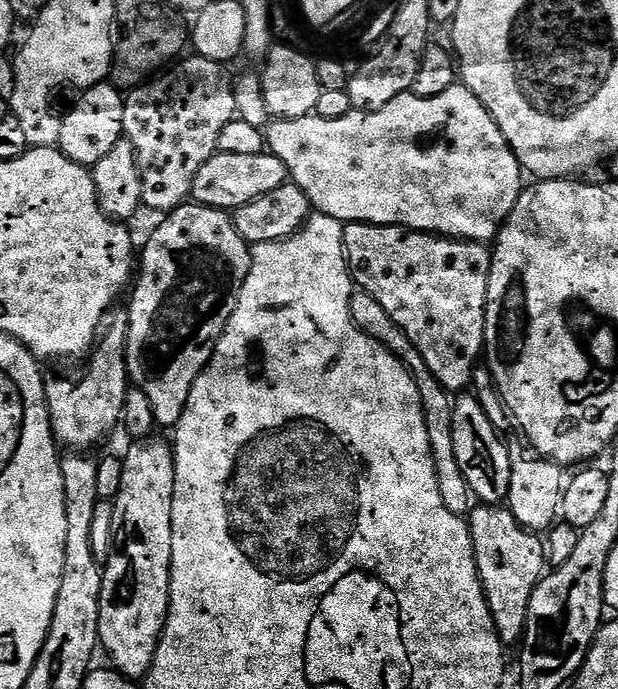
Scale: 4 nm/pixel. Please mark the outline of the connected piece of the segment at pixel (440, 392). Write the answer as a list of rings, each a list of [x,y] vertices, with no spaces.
[[[359,290],[353,291],[350,298],[350,318],[367,336],[374,338],[379,344],[386,346],[386,350],[390,350],[395,354],[414,378],[414,382],[418,386],[418,394],[422,398],[426,434],[430,434],[430,450],[432,451],[434,470],[438,478],[438,494],[442,494],[442,502],[446,506],[446,510],[450,510],[450,514],[467,517],[474,507],[474,497],[466,478],[462,474],[462,466],[458,466],[458,457],[454,454],[454,434],[452,433],[453,397],[448,389],[441,386],[438,378],[434,378],[430,366],[426,366],[426,362],[422,358],[422,354],[418,354],[414,342],[410,342],[410,338],[406,338],[402,326],[398,326],[398,322],[394,322],[394,318],[390,318],[390,314],[386,314],[386,310],[382,310],[382,306],[377,300],[370,298],[370,294]]]

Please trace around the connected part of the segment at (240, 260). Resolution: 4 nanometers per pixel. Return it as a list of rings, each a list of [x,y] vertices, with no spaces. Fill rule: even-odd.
[[[185,202],[161,220],[164,221],[144,244],[144,257],[138,260],[138,279],[131,289],[132,305],[126,309],[128,378],[146,394],[157,425],[172,430],[182,418],[190,390],[194,390],[194,382],[210,362],[230,322],[230,314],[238,306],[238,294],[242,294],[246,274],[250,274],[252,253],[249,244],[238,234],[231,215],[219,208]]]

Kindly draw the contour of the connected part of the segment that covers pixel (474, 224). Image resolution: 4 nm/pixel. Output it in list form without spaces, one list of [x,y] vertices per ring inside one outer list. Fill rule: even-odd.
[[[460,82],[452,84],[450,90],[442,90],[442,94],[437,96],[418,96],[411,90],[406,91],[377,112],[354,110],[348,116],[333,120],[315,114],[293,120],[273,119],[266,128],[266,148],[278,158],[282,158],[282,162],[286,162],[291,183],[298,185],[304,191],[306,198],[319,215],[349,224],[394,224],[397,228],[409,228],[412,232],[430,232],[433,236],[453,240],[492,242],[500,235],[500,227],[507,222],[522,191],[522,183],[520,184],[522,169],[518,158],[512,153],[512,148],[506,142],[502,130],[498,130],[486,106],[482,106],[482,102],[474,98],[472,91]]]

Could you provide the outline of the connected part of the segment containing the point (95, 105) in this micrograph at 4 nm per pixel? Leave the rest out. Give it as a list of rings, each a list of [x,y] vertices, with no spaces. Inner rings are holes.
[[[111,82],[95,84],[79,93],[76,105],[62,116],[62,134],[58,145],[66,158],[85,166],[102,162],[124,136],[124,96]]]

